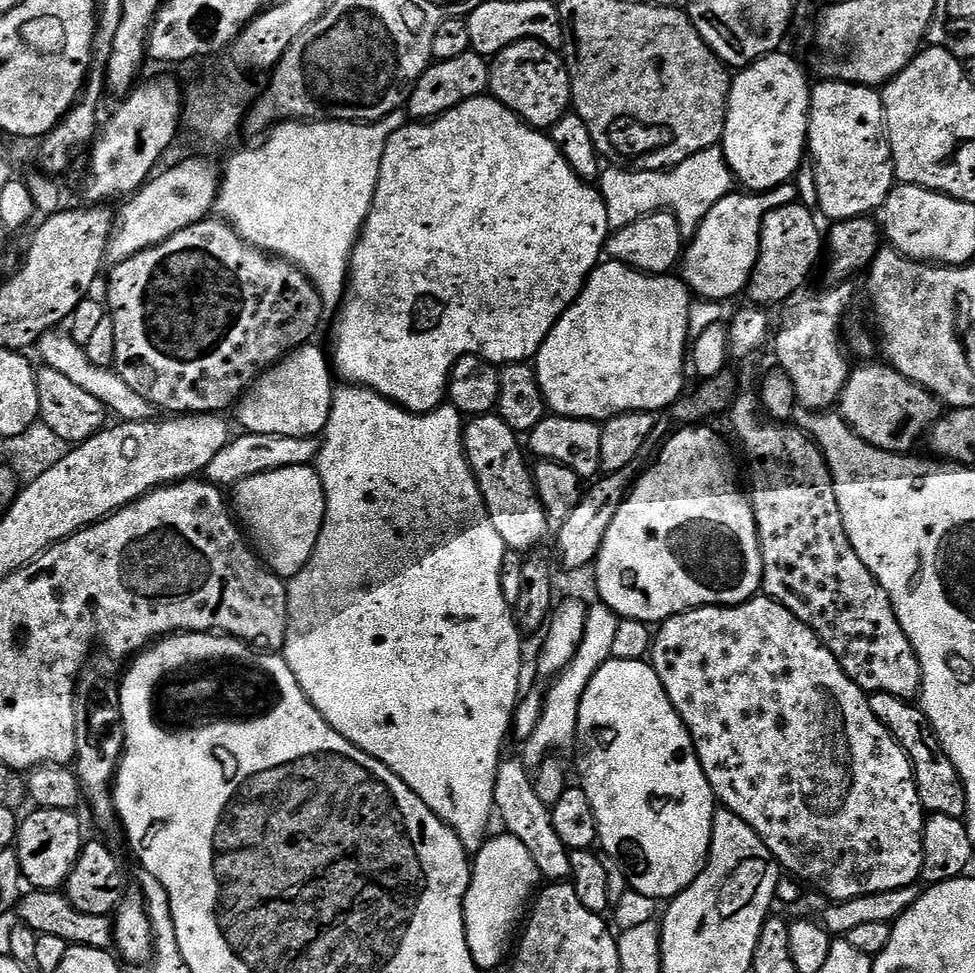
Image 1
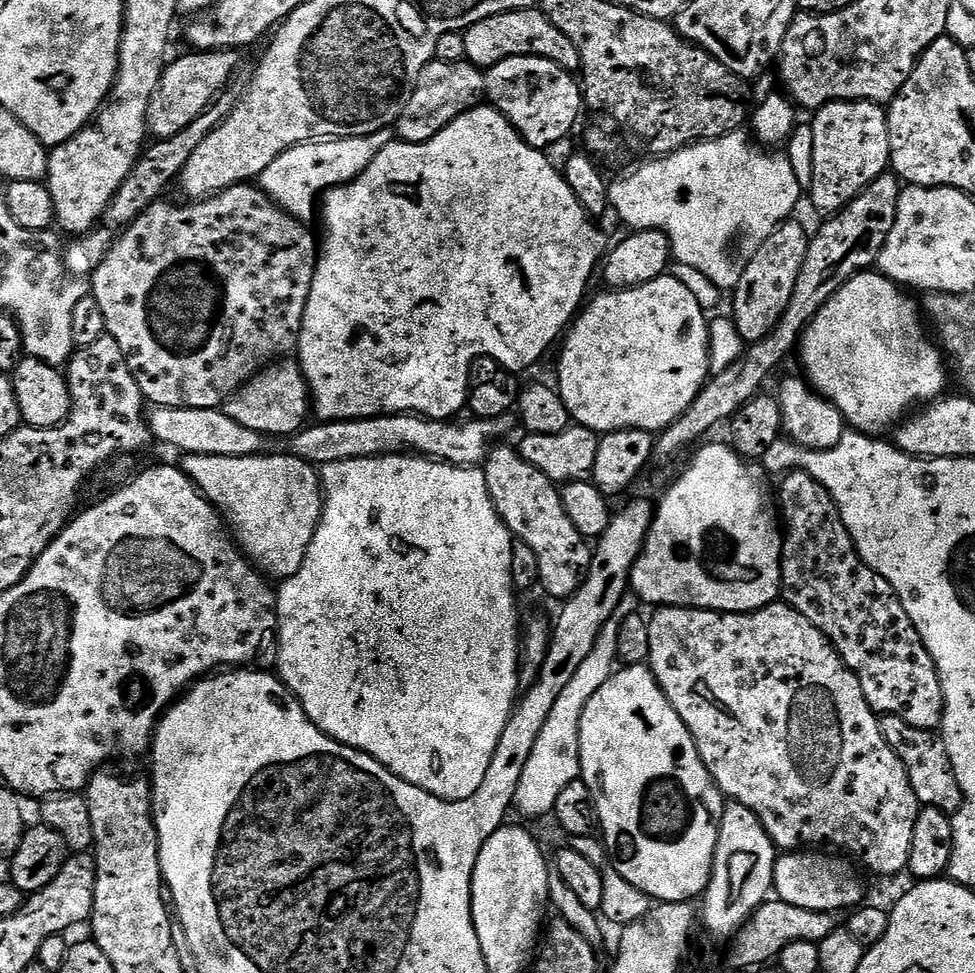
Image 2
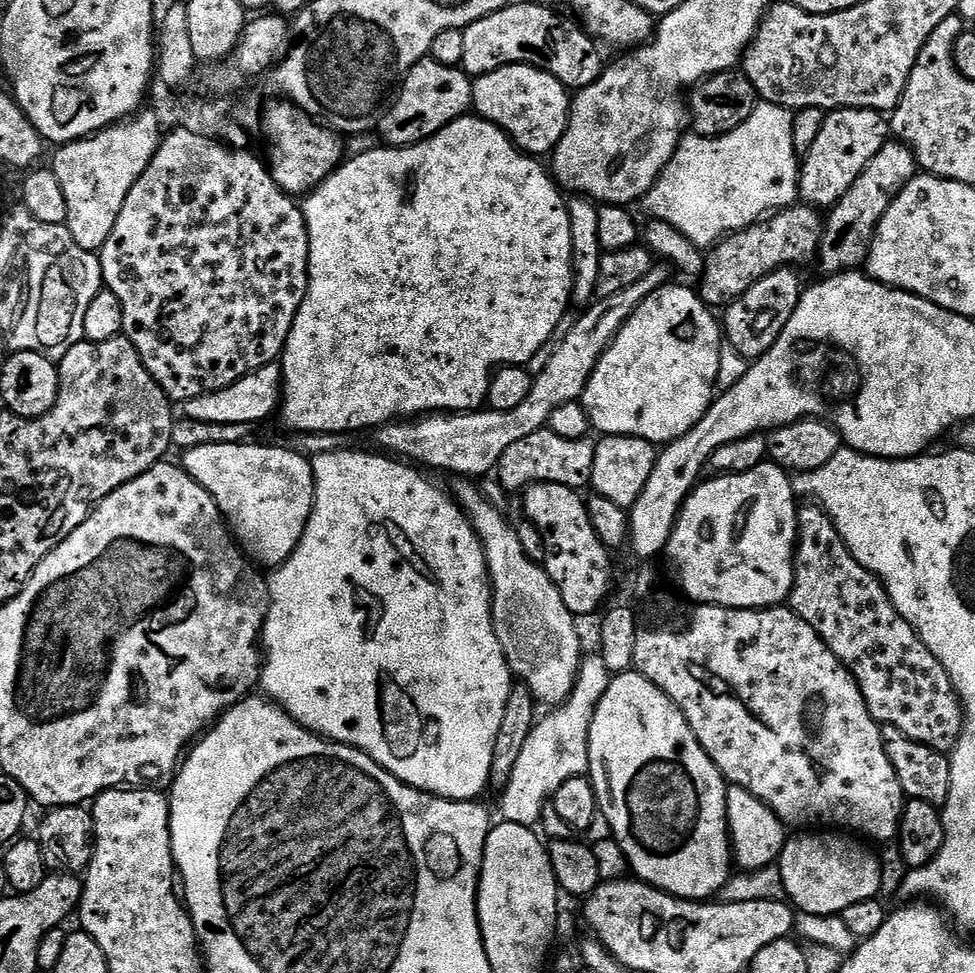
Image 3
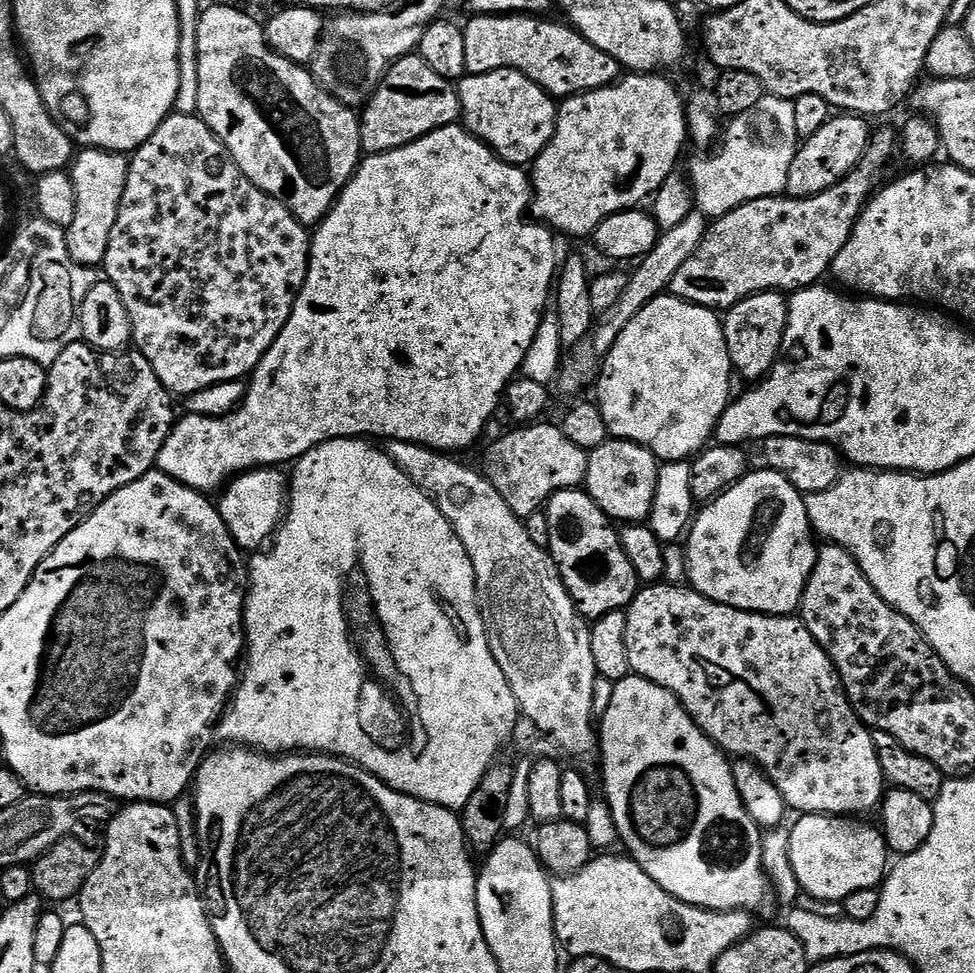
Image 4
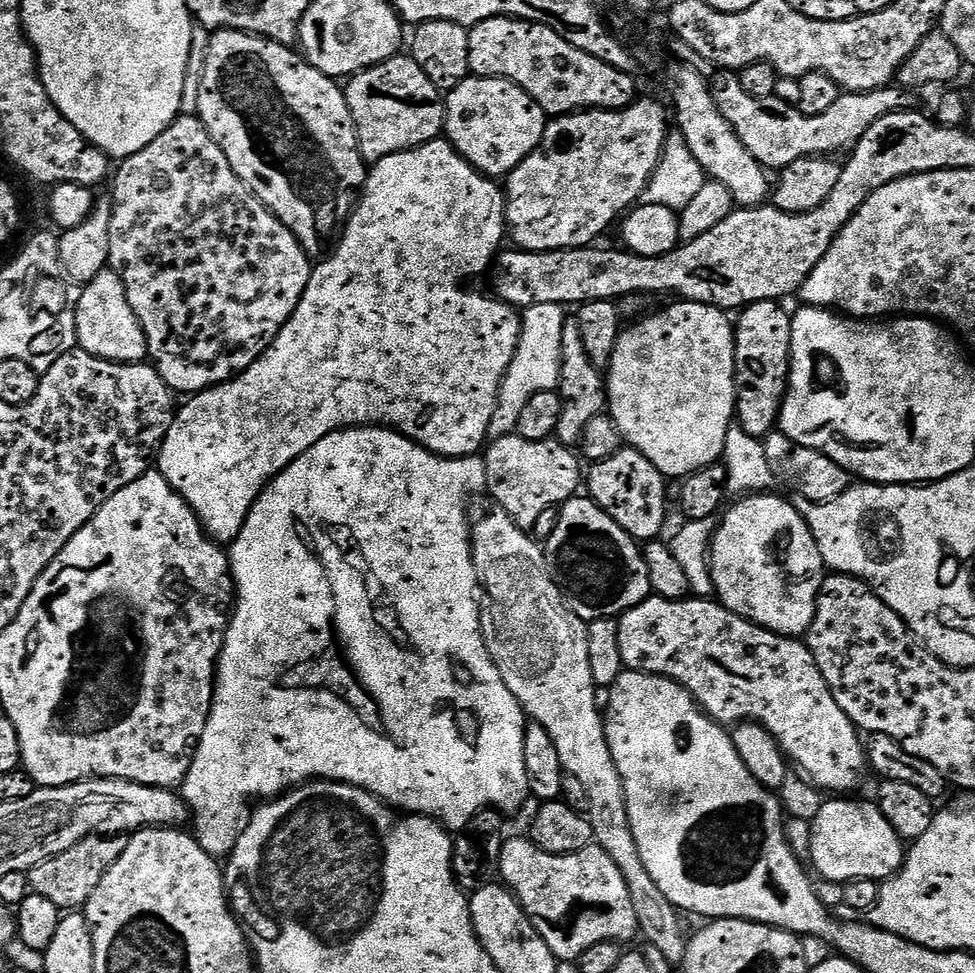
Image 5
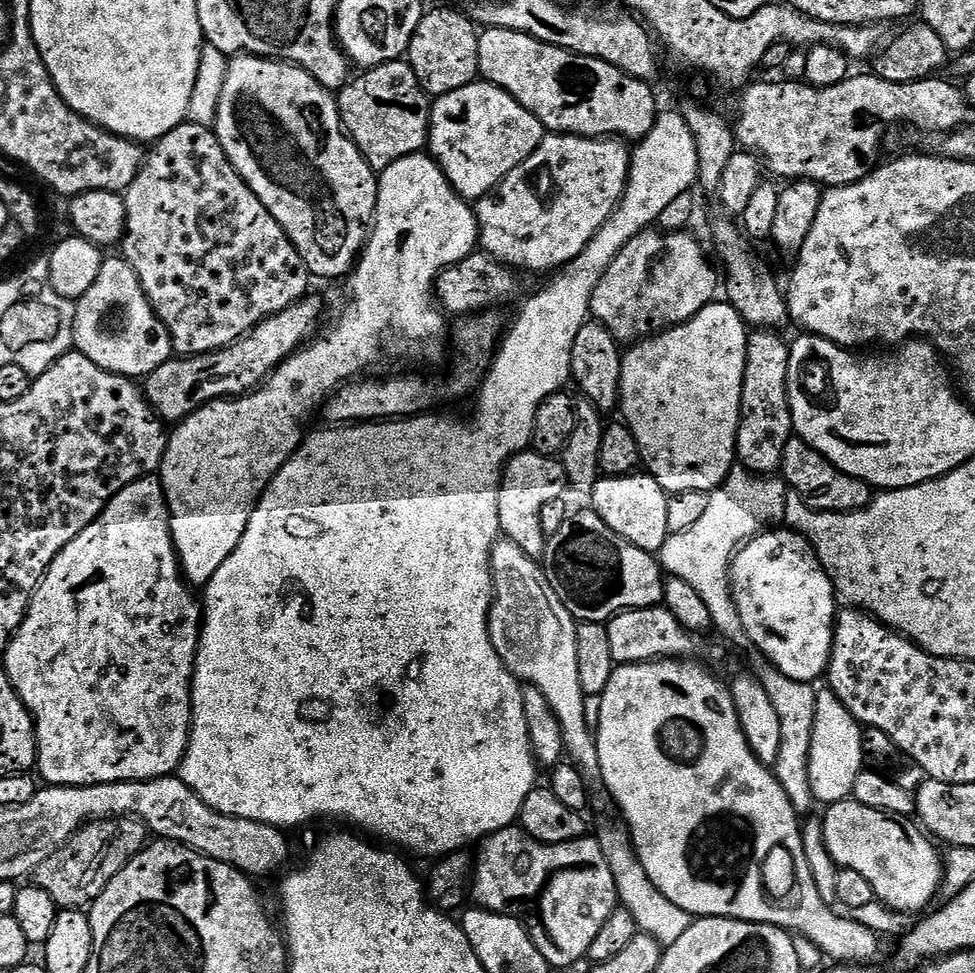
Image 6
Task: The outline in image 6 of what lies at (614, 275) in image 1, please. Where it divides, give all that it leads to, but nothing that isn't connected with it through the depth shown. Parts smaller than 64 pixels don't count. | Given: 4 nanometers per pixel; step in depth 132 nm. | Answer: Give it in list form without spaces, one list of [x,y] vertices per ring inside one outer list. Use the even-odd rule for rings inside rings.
[[[713,302],[684,324],[665,328],[658,335],[631,345],[623,353],[618,408],[621,413],[624,411],[623,419],[632,429],[634,438],[638,438],[640,459],[647,475],[654,477],[665,492],[698,490],[711,494],[737,463],[736,435],[740,425],[748,333],[744,320],[731,304]]]

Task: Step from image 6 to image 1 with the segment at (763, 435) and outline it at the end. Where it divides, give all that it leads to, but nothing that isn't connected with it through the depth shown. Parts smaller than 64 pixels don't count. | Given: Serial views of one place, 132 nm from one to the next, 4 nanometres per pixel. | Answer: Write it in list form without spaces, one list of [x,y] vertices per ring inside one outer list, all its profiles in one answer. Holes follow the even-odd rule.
[[[799,202],[784,204],[781,208],[772,208],[764,216],[764,224],[759,225],[760,249],[758,250],[758,262],[752,271],[752,277],[748,280],[746,296],[756,306],[769,306],[768,304],[783,305],[795,292],[805,287],[808,275],[816,264],[816,259],[822,256],[822,228],[816,225],[818,216],[813,209]]]

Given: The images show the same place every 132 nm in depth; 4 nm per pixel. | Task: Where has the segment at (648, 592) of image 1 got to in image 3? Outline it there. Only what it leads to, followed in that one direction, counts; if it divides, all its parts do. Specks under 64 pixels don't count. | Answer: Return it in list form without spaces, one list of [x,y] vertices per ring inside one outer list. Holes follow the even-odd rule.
[[[765,462],[754,466],[754,470],[739,472],[737,476],[713,476],[697,483],[692,492],[684,499],[680,508],[680,516],[676,519],[676,525],[672,531],[672,537],[668,540],[666,557],[668,564],[672,567],[672,576],[676,584],[681,588],[683,595],[689,601],[697,604],[717,604],[720,608],[750,608],[759,610],[761,608],[775,608],[787,601],[788,595],[792,592],[794,582],[794,570],[792,565],[796,554],[796,510],[798,497],[792,489],[792,476],[779,468],[777,464]]]

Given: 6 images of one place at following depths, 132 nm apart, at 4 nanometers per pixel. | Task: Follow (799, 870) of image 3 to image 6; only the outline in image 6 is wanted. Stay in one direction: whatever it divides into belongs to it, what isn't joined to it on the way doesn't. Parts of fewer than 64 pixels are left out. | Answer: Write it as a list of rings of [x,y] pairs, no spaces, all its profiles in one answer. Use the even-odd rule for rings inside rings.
[[[851,798],[837,804],[827,805],[825,812],[828,813],[822,816],[824,841],[826,850],[830,850],[836,865],[840,868],[853,868],[858,870],[858,874],[863,874],[866,882],[874,886],[874,894],[883,907],[891,908],[893,912],[901,914],[920,911],[923,913],[925,911],[923,908],[935,898],[936,891],[941,891],[944,879],[942,856],[941,853],[940,856],[936,853],[935,846],[937,845],[915,823],[914,825],[908,824],[912,822],[889,816],[887,812],[870,810],[870,806],[862,806]]]

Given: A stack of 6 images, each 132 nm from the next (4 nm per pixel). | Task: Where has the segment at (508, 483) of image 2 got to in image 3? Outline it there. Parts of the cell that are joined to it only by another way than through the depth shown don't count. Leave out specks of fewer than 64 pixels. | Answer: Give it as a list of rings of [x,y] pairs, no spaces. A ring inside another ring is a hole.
[[[529,484],[522,493],[527,523],[542,534],[542,566],[558,586],[566,610],[583,618],[601,611],[600,603],[608,596],[608,575],[612,572],[610,549],[594,534],[585,497],[577,489],[557,484]]]

